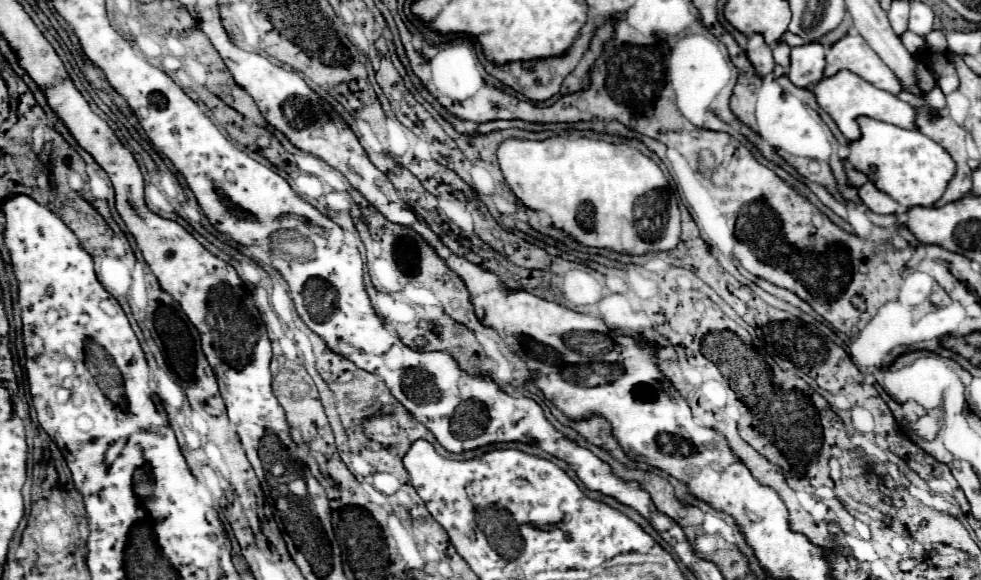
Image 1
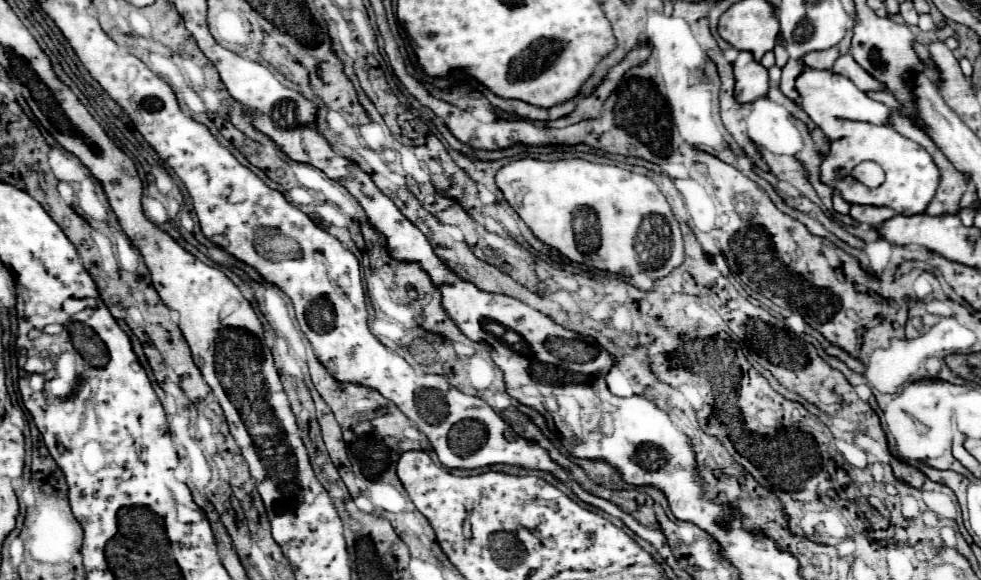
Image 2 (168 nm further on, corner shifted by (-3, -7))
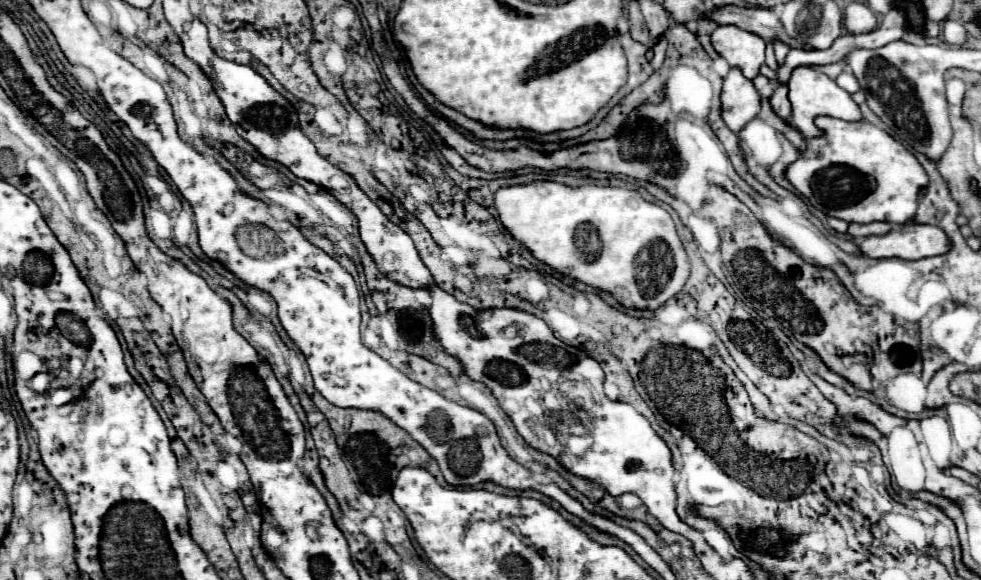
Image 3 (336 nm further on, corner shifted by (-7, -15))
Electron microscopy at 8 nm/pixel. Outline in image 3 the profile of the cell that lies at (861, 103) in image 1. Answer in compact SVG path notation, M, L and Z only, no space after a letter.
M797 67L791 73L791 79L787 85L789 85L789 101L793 105L793 113L787 121L793 127L797 127L805 139L813 139L821 135L821 131L817 131L817 125L815 125L815 119L821 115L829 115L841 121L861 121L863 119L863 113L859 105L851 99L851 95L845 89L841 89L833 79L829 79L825 73L819 73L813 67Z

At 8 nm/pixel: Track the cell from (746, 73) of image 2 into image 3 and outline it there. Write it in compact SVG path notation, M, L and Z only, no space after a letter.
M733 67L723 81L721 93L721 113L723 121L731 131L741 131L749 119L757 117L761 111L761 95L755 89L753 81L745 79L739 67Z

